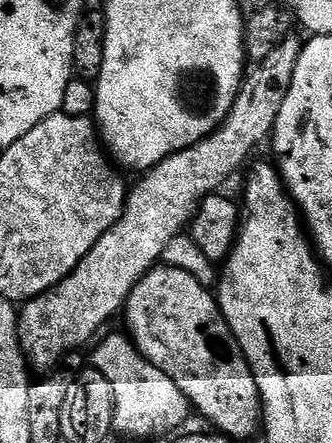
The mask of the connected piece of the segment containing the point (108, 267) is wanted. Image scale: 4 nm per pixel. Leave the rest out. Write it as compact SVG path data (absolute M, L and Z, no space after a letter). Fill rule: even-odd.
M291 35L284 38L262 61L252 67L254 69L248 79L235 92L232 111L216 132L184 151L173 153L147 170L141 176L143 178L140 183L135 188L133 186L127 194L125 210L120 219L99 239L96 247L92 247L92 251L84 255L81 263L62 282L40 297L31 297L21 306L18 315L18 342L31 370L52 368L65 353L80 348L113 313L121 314L136 283L149 269L155 268L162 261L162 252L166 250L170 240L183 236L200 203L207 196L219 192L221 186L243 165L244 159L256 145L273 134L280 107L283 106L292 83L292 71L299 61L304 44L302 39L296 37Z

